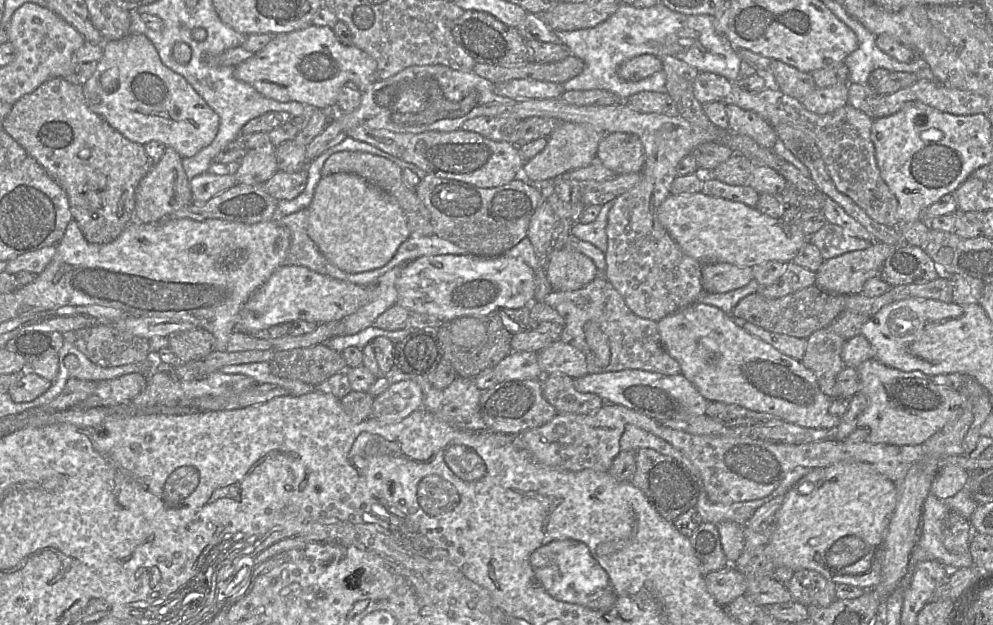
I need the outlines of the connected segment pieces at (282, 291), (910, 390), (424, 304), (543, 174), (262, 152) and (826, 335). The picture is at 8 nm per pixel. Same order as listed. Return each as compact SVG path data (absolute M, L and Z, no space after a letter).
M282 265L243 306L237 329L248 334L297 320L324 324L355 313L368 301L367 288L337 280L303 266Z
M876 358L864 361L856 370L860 382L858 392L864 394L868 402L857 426L867 430L866 441L872 444L921 445L961 414L964 402L962 391L934 384L931 377L921 371L903 372L884 365Z
M502 254L497 257L467 255L424 256L404 264L396 281L398 305L410 313L433 315L442 322L461 316L486 316L500 309L520 309L534 301L535 272L521 259Z
M562 122L547 137L545 148L525 163L526 180L528 182L552 180L559 175L591 165L597 157L598 146L603 135L587 124Z
M274 147L249 150L240 160L237 184L264 184L278 172Z
M829 327L813 332L807 339L803 365L815 375L821 391L836 398L836 377L844 369L841 353L845 340Z

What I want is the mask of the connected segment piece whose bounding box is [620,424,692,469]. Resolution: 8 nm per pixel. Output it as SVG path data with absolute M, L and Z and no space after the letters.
M626 425L620 438L620 449L636 452L641 448L650 448L660 454L675 458L692 469L691 462L670 443L634 425Z

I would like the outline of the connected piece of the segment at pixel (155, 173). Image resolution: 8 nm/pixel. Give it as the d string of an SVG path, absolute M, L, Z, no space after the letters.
M166 148L161 159L154 163L150 171L139 182L135 193L135 219L142 223L156 223L182 207L193 204L190 180L183 165L183 157L173 148Z

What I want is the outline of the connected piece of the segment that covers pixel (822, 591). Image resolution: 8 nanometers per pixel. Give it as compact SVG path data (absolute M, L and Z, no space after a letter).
M798 570L794 572L787 588L794 602L808 607L815 605L827 607L836 598L836 583L814 570Z

